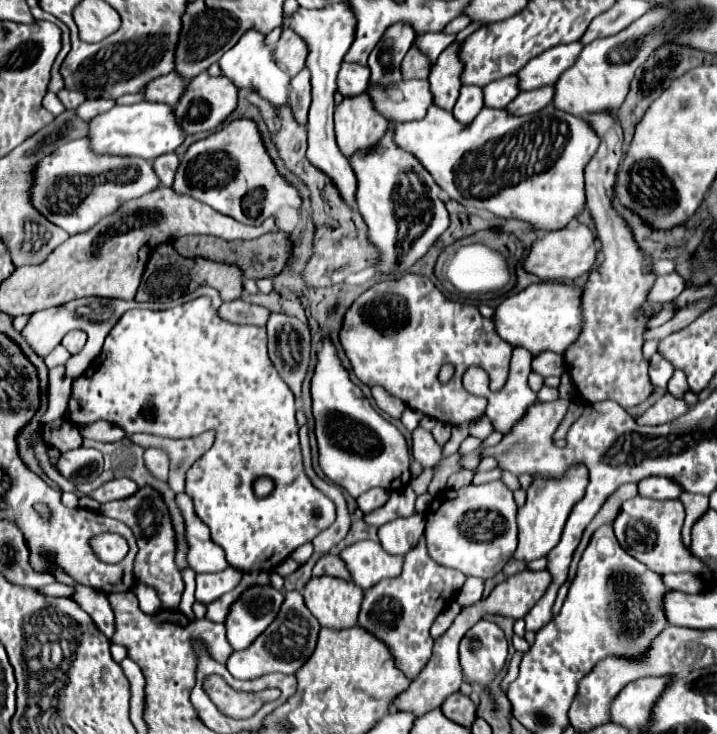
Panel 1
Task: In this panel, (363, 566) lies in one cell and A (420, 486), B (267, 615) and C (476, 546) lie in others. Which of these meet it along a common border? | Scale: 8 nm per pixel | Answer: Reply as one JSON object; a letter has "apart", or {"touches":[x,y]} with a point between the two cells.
{"A":"apart","B":"apart","C":"apart"}

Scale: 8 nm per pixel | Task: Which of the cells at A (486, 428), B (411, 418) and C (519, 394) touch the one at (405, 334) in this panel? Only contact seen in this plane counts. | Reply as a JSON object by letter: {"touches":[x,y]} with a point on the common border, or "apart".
{"A":{"touches":[477,418]},"B":{"touches":[416,409]},"C":{"touches":[508,371]}}

